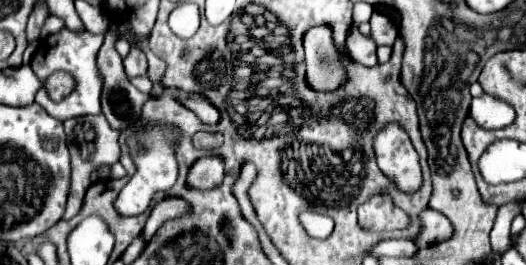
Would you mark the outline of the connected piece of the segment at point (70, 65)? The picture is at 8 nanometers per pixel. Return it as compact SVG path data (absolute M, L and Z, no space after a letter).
M62 28L56 34L50 34L48 38L42 38L38 44L38 50L34 52L32 58L32 70L38 76L40 82L46 82L54 72L68 72L74 78L74 90L60 102L54 102L48 94L46 88L40 88L36 92L36 102L54 118L58 120L68 120L68 118L76 118L76 116L90 116L90 114L100 114L98 110L98 102L100 102L100 92L102 92L102 84L100 84L100 74L96 68L96 54L102 46L102 36L100 34L92 34L92 32L74 32L68 28Z

